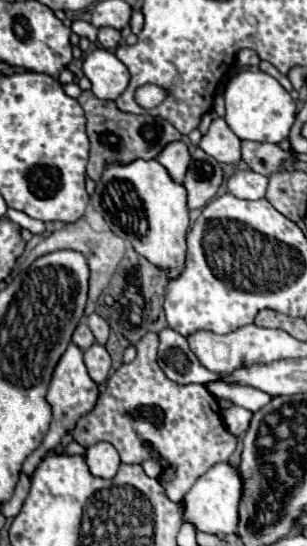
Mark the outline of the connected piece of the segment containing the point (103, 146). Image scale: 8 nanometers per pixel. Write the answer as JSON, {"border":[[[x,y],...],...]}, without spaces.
{"border":[[[82,92],[78,104],[86,112],[86,132],[90,138],[90,160],[88,160],[88,178],[98,182],[104,174],[104,168],[112,162],[132,164],[134,160],[156,160],[158,154],[170,144],[180,140],[180,132],[170,126],[170,122],[154,116],[136,116],[116,108],[114,102],[98,100],[92,92]]]}

